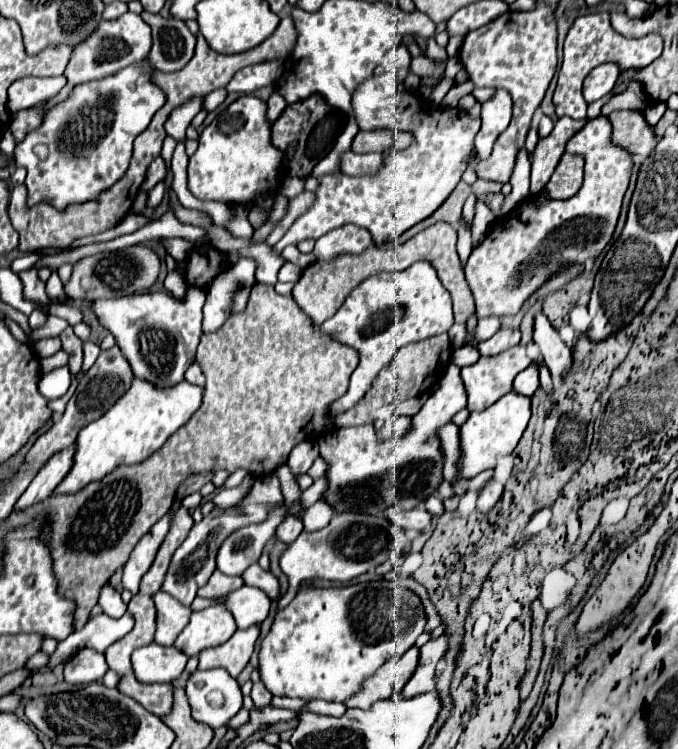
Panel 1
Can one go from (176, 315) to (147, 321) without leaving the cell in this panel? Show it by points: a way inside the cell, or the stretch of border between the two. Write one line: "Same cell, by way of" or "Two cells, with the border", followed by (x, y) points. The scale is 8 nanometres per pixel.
Same cell, by way of (177, 321)

